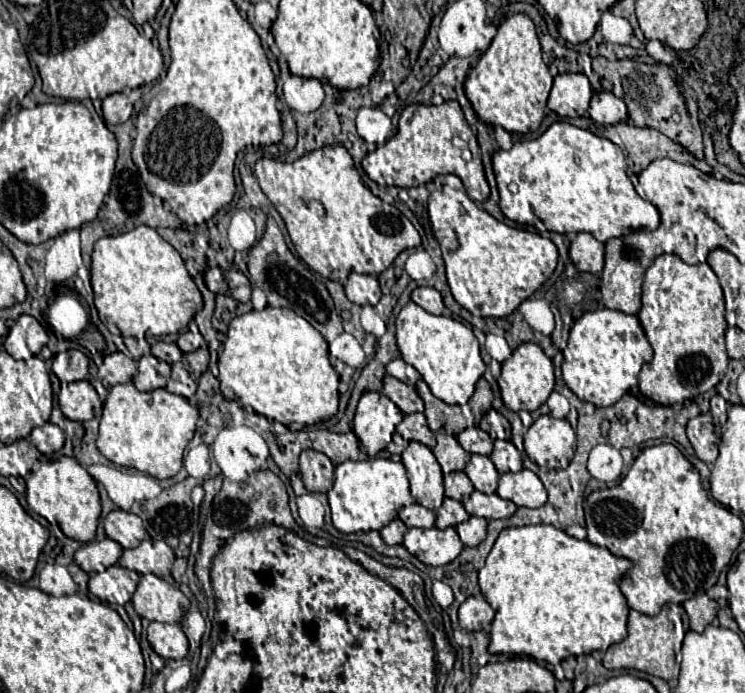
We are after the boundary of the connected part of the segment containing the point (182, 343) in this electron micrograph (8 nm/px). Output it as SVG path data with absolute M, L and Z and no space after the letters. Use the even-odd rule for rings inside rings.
M190 321L188 330L180 334L180 338L178 338L176 344L178 344L178 348L180 348L184 354L186 354L186 352L194 352L205 344L205 340L199 332L195 321Z

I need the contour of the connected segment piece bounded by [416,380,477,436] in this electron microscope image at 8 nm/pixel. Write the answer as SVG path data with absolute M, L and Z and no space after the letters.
M424 380L416 382L416 390L418 390L420 398L424 400L424 406L426 406L424 414L426 414L426 420L428 420L428 426L432 432L444 428L444 430L448 430L448 434L456 436L458 432L477 424L477 419L468 404L458 406L442 402L440 398L436 398L430 392L430 388Z

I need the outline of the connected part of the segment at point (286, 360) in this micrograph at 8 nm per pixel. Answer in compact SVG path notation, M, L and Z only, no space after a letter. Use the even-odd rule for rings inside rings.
M266 306L262 312L252 310L232 318L218 366L224 398L252 406L268 420L278 420L284 426L316 424L338 412L340 379L330 366L328 342L288 308Z

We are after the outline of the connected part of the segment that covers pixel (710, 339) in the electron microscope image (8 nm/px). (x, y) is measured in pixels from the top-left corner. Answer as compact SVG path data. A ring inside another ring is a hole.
M676 254L658 256L644 276L642 308L638 312L640 324L646 332L648 342L654 348L654 358L640 372L640 392L658 404L676 404L694 398L710 388L714 388L726 374L728 354L724 346L724 294L720 282L708 264L686 264Z

